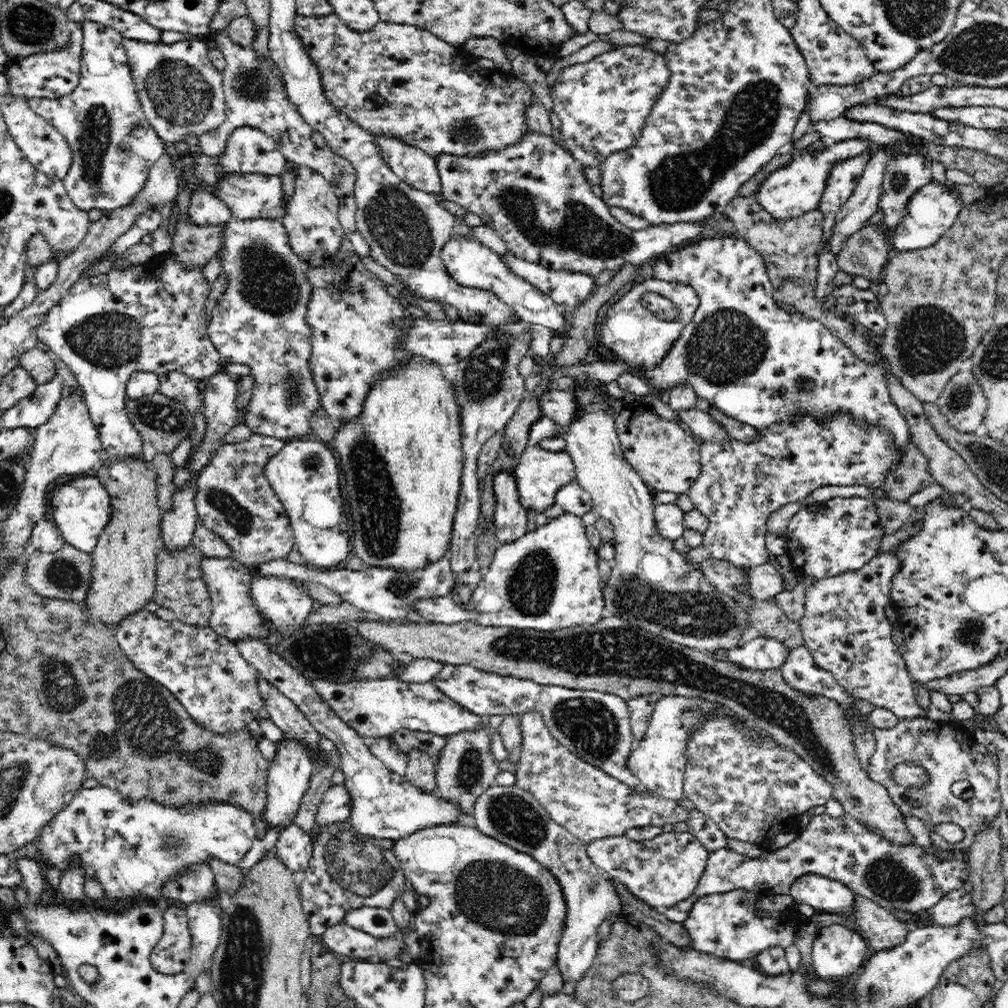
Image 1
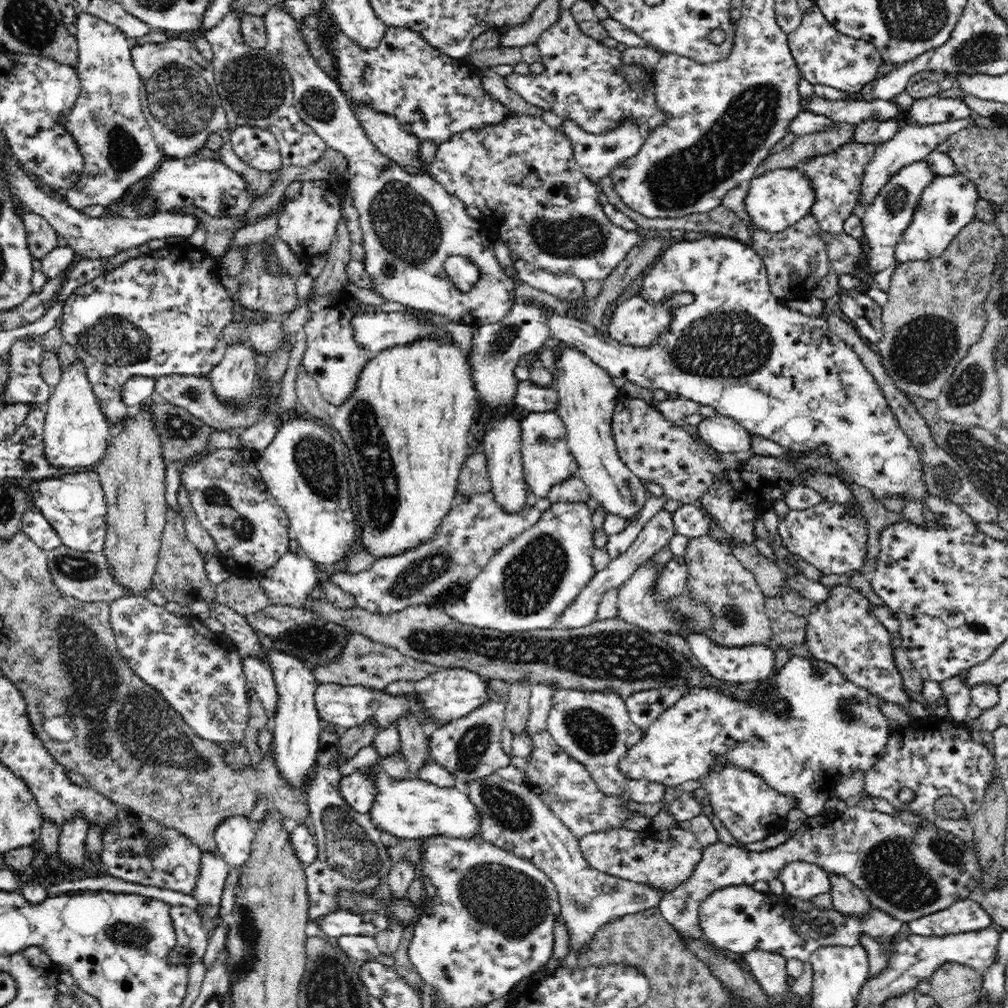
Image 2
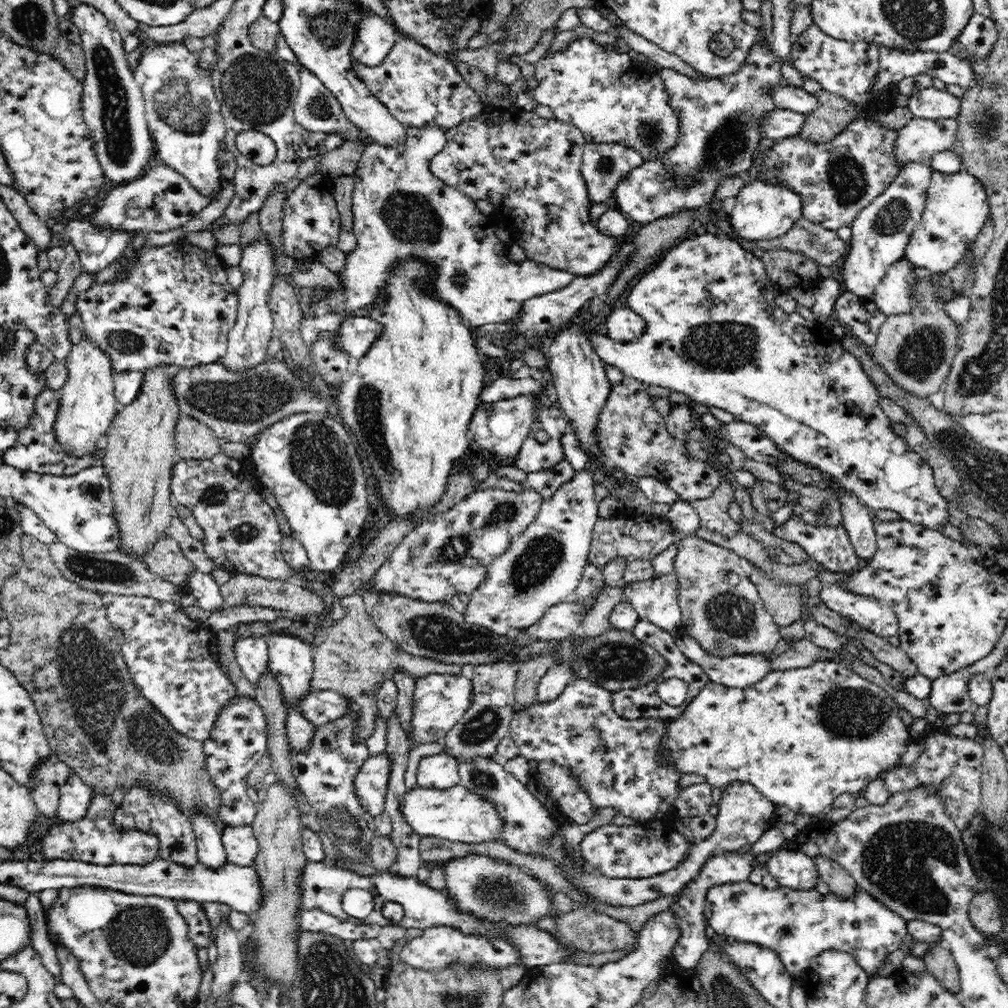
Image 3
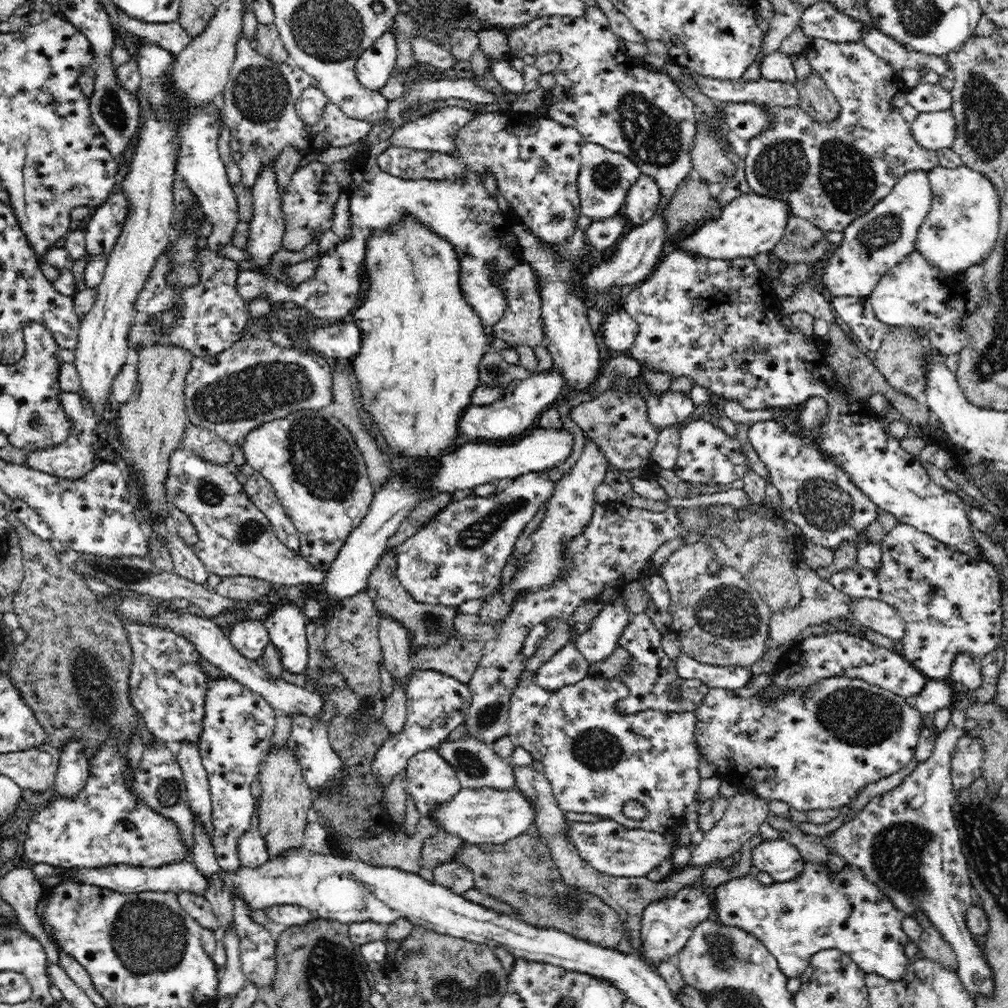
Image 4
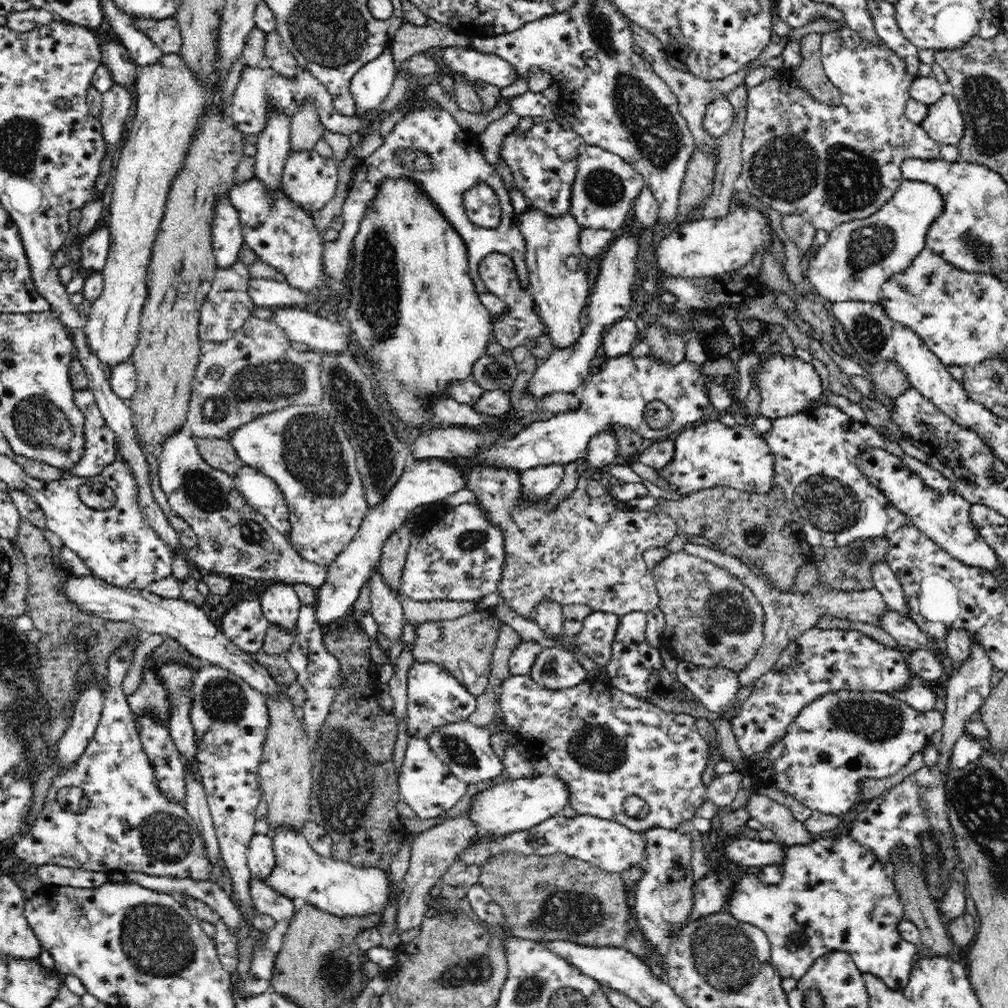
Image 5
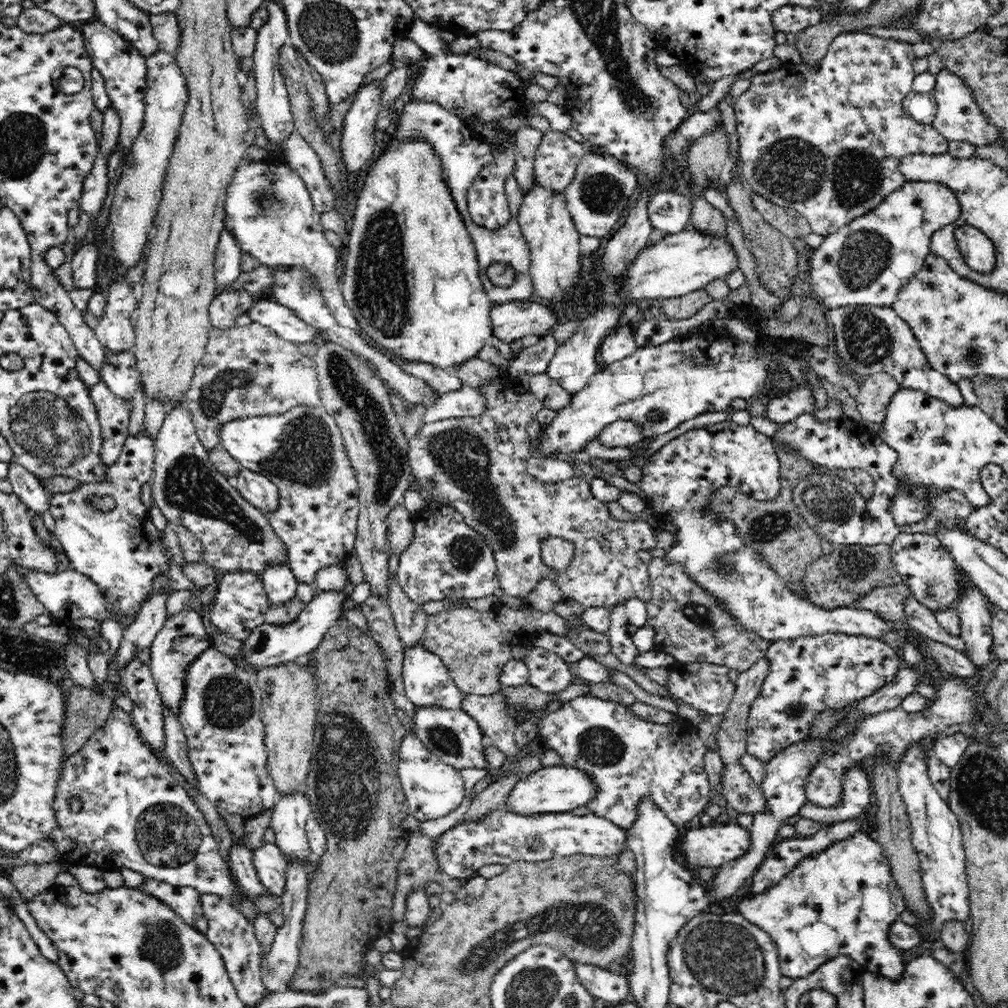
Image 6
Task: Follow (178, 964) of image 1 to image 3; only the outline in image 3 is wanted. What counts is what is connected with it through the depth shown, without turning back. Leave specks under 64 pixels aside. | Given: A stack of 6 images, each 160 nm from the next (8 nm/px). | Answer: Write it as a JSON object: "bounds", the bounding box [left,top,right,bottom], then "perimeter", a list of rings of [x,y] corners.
{"bounds":[177,900,213,949],"perimeter":[[[178,900],[177,908],[186,919],[189,936],[198,948],[208,949],[213,944],[213,927],[209,924],[208,916],[200,903],[192,900]]]}

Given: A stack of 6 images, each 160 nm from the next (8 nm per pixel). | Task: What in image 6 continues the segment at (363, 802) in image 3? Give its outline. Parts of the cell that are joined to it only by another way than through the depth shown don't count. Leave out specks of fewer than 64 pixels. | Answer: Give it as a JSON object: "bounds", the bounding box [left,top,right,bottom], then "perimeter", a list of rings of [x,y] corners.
{"bounds":[403,645,464,710],"perimeter":[[[421,645],[403,649],[403,681],[405,694],[416,708],[436,707],[441,710],[461,710],[464,693],[452,680],[446,666],[438,655],[424,650]]]}

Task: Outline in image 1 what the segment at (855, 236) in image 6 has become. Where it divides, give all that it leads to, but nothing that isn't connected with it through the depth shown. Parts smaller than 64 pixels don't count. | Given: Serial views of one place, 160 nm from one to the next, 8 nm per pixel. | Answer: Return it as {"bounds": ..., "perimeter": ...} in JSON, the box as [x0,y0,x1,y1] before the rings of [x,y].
{"bounds":[879,154,933,230],"perimeter":[[[896,154],[884,168],[884,181],[879,208],[884,213],[885,230],[894,230],[905,215],[905,205],[922,186],[933,182],[931,162],[924,156]]]}

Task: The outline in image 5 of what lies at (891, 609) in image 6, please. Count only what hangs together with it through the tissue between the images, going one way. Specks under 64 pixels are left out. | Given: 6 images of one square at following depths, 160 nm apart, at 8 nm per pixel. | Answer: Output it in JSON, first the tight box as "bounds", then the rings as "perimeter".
{"bounds":[683,541,890,687],"perimeter":[[[690,541],[684,544],[683,551],[691,553],[692,556],[712,561],[714,564],[719,565],[720,568],[731,572],[744,585],[752,589],[752,592],[759,599],[759,603],[763,606],[765,612],[765,623],[763,626],[764,642],[758,649],[756,656],[753,656],[752,662],[744,670],[738,672],[738,680],[741,687],[753,686],[760,676],[773,668],[773,665],[778,661],[780,653],[788,646],[788,643],[798,638],[805,630],[815,627],[818,619],[822,618],[824,614],[840,619],[852,620],[852,622],[869,622],[870,624],[878,625],[882,614],[890,609],[880,591],[875,587],[858,591],[844,591],[835,590],[834,588],[829,588],[825,583],[817,582],[805,595],[782,592],[770,585],[766,585],[766,581],[757,577],[748,568],[748,565],[742,563],[738,557],[726,555],[718,551],[718,549],[715,550]]]}

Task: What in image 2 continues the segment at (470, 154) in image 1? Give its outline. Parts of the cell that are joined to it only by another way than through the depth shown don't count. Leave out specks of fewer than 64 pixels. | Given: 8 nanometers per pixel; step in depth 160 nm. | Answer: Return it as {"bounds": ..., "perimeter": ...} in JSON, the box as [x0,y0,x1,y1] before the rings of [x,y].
{"bounds":[319,21,513,146],"perimeter":[[[331,21],[323,24],[323,29],[319,30],[319,34],[324,47],[330,53],[331,66],[335,72],[333,80],[341,94],[344,94],[344,98],[348,99],[348,102],[352,103],[355,108],[368,106],[369,110],[373,110],[375,114],[396,118],[397,122],[421,142],[432,142],[439,146],[464,131],[478,132],[486,126],[504,123],[513,114],[509,108],[496,102],[484,90],[481,79],[486,71],[471,66],[466,58],[448,57],[443,50],[438,50],[435,46],[428,44],[422,34],[410,28],[400,28],[399,25],[388,26],[380,44],[372,49],[364,49],[363,46],[356,45],[356,42],[345,36],[338,25],[331,24]]]}

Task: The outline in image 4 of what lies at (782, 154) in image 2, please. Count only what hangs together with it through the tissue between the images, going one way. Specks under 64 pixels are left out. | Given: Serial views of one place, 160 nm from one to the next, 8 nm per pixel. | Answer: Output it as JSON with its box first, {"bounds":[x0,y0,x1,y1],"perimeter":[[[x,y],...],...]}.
{"bounds":[794,71,841,123],"perimeter":[[[810,71],[804,80],[797,79],[794,85],[799,92],[798,106],[814,121],[827,123],[838,118],[841,111],[839,100],[816,71]]]}

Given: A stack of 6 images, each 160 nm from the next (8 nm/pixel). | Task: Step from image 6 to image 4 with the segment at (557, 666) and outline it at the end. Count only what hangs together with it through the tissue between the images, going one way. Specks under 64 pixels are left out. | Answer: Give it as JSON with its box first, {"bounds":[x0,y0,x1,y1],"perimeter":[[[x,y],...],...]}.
{"bounds":[534,623,590,690],"perimeter":[[[570,623],[568,629],[570,629],[568,644],[555,652],[548,663],[542,664],[540,670],[534,674],[538,685],[546,690],[560,690],[589,676],[590,662],[586,661],[575,644],[575,639],[581,634],[576,632],[574,623]]]}

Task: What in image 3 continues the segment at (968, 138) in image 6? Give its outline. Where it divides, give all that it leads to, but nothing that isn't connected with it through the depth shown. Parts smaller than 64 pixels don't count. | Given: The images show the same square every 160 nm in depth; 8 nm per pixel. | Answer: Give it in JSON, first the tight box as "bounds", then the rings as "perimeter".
{"bounds":[893,119,958,164],"perimeter":[[[945,119],[912,120],[898,131],[893,145],[893,164],[927,162],[934,153],[951,150],[958,131],[958,120]]]}

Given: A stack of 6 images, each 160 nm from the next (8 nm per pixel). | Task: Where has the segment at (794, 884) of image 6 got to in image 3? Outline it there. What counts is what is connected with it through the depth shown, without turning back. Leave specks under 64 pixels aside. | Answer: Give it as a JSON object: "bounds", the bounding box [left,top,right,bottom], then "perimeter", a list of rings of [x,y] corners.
{"bounds":[705,880,907,976],"perimeter":[[[749,880],[740,883],[726,883],[712,887],[705,901],[705,919],[716,934],[736,943],[756,944],[766,947],[780,957],[788,974],[800,976],[809,962],[822,951],[837,950],[847,952],[852,958],[872,976],[880,970],[882,962],[888,954],[898,950],[907,932],[907,920],[892,910],[878,903],[864,890],[858,887],[854,898],[839,898],[836,894],[820,894],[820,892],[793,891],[790,888],[779,887],[767,890],[764,886],[754,884]]]}

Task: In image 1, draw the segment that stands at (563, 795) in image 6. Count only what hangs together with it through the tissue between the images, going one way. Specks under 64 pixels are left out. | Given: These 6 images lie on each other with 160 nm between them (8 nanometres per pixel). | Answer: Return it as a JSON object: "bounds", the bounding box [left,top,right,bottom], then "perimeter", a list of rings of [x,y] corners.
{"bounds":[235,637,463,840],"perimeter":[[[246,637],[235,642],[239,651],[273,687],[280,689],[284,696],[296,703],[296,706],[306,715],[308,722],[321,734],[328,738],[331,744],[337,746],[340,753],[340,769],[344,773],[344,788],[348,791],[350,800],[348,824],[364,838],[400,840],[418,829],[428,825],[463,824],[463,817],[457,812],[456,806],[444,802],[435,793],[422,791],[408,782],[406,775],[398,775],[390,770],[381,760],[378,760],[366,744],[367,739],[350,728],[332,710],[327,700],[319,695],[318,689],[305,676],[293,670],[278,654],[272,652],[262,639]]]}

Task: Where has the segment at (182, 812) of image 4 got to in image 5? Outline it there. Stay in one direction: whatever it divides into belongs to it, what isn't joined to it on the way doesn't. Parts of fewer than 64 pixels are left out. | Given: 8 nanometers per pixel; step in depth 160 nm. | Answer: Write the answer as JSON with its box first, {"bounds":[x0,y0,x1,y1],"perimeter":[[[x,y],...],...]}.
{"bounds":[137,716,185,802],"perimeter":[[[149,716],[137,718],[142,747],[156,773],[156,785],[162,798],[168,801],[185,802],[185,764],[177,749],[169,728],[161,726]]]}

